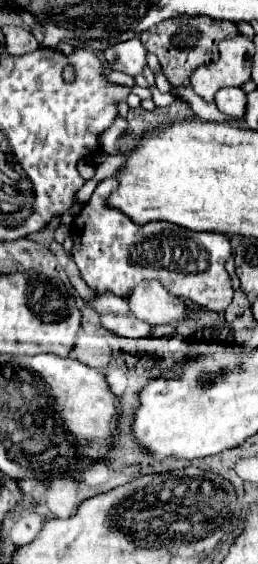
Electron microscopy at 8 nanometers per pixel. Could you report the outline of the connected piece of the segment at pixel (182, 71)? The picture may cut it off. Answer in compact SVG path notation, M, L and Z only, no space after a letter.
M177 16L169 18L165 22L159 22L157 26L145 30L139 38L147 52L155 54L163 66L163 74L167 76L171 86L189 86L189 74L197 70L201 64L217 62L217 44L225 38L237 36L237 26L233 22L217 22L215 18L189 18L189 16Z

